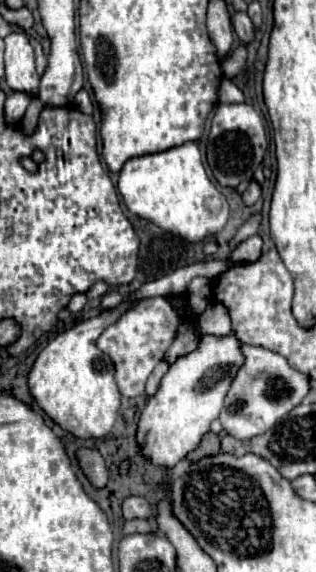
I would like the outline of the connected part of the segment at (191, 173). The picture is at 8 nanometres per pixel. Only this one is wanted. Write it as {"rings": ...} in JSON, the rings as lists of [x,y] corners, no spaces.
{"rings":[[[194,142],[126,160],[120,170],[118,190],[130,212],[192,242],[220,232],[228,220],[228,202],[208,180]]]}

